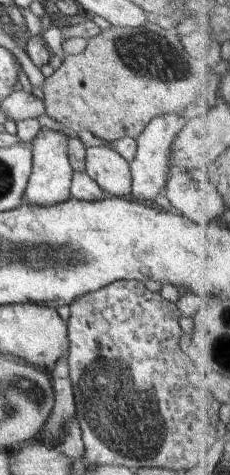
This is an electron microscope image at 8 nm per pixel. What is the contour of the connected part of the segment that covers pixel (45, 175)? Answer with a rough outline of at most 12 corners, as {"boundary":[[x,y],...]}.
{"boundary":[[42,127],[23,203],[71,195],[69,137]]}

